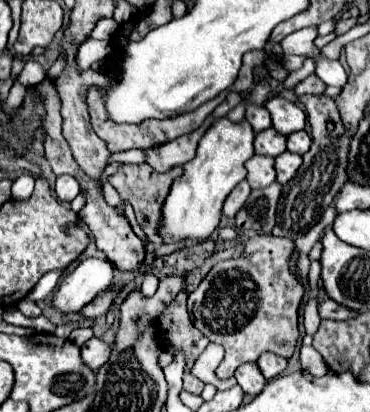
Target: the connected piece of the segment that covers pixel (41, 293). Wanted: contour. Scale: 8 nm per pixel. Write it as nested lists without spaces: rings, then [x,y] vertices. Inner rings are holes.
[[[49,272],[49,274],[45,274],[45,276],[35,284],[35,288],[25,296],[25,300],[39,302],[39,300],[45,300],[47,296],[51,296],[53,290],[55,290],[55,286],[57,286],[57,282],[59,282],[59,276],[61,276],[61,272]]]

